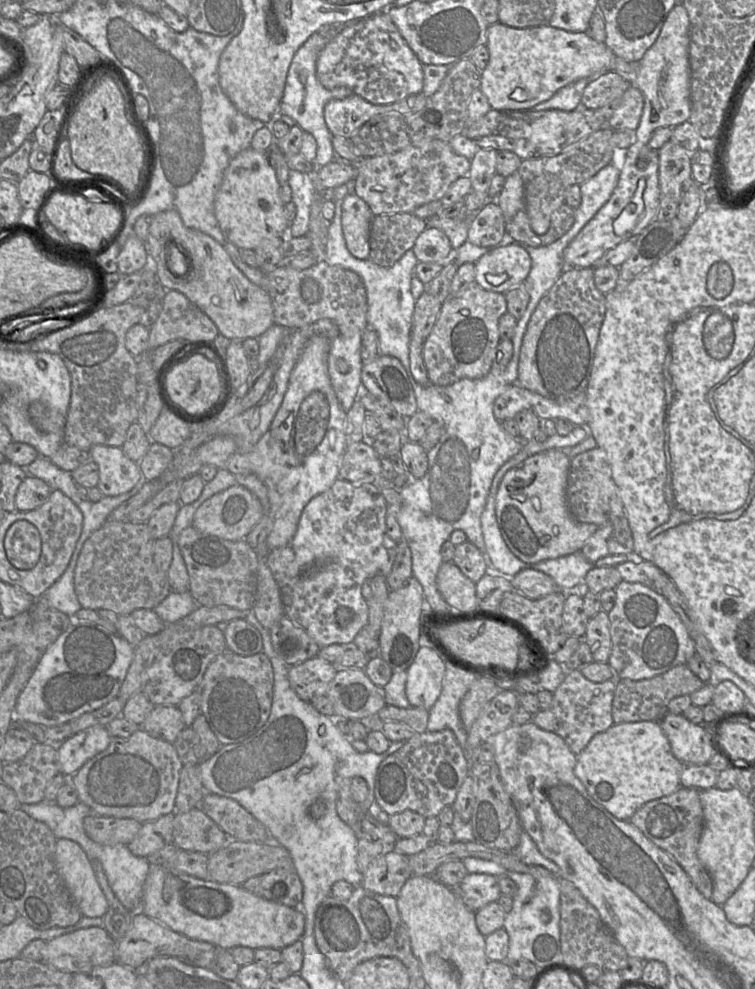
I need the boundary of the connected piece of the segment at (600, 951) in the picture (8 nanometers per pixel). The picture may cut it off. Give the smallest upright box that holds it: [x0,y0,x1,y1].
[560,878,629,971]

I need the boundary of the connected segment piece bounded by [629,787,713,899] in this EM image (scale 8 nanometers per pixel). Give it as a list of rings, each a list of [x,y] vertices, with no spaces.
[[[681,787],[669,796],[645,803],[637,809],[629,822],[652,843],[668,853],[686,872],[696,889],[705,898],[711,899],[713,881],[697,856],[697,848],[704,828],[700,791],[695,788]]]

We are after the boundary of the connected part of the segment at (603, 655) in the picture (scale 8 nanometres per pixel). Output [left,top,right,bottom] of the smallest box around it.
[583,611,612,663]

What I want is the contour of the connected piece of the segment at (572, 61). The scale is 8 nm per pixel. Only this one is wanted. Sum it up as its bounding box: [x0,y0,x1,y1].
[480,22,638,111]

